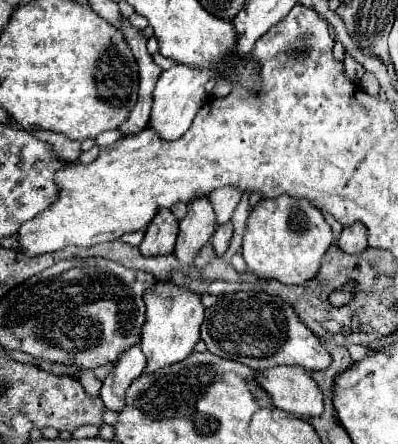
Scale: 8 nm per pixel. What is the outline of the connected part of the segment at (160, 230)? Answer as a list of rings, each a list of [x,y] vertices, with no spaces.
[[[162,210],[158,218],[148,226],[144,240],[140,244],[142,256],[168,256],[174,252],[174,244],[178,238],[178,220],[172,212]]]

